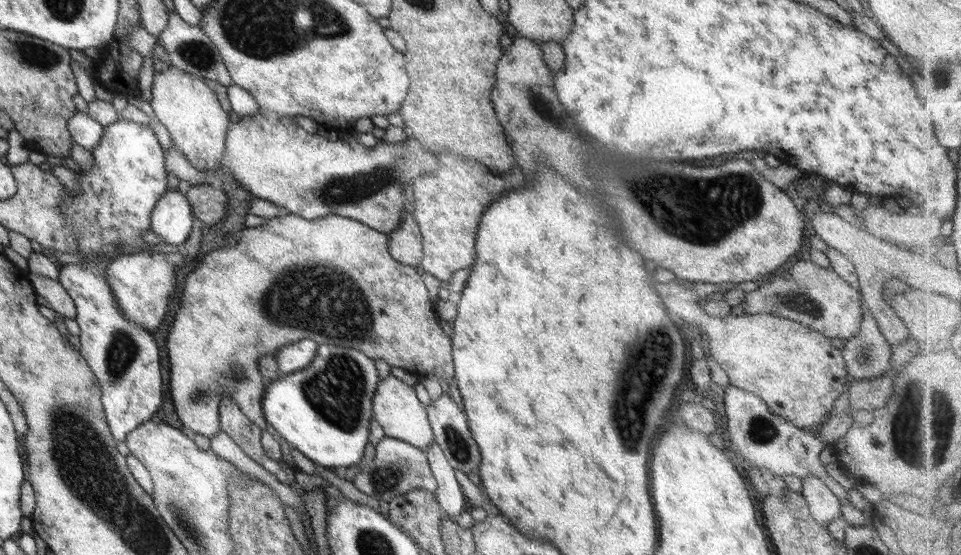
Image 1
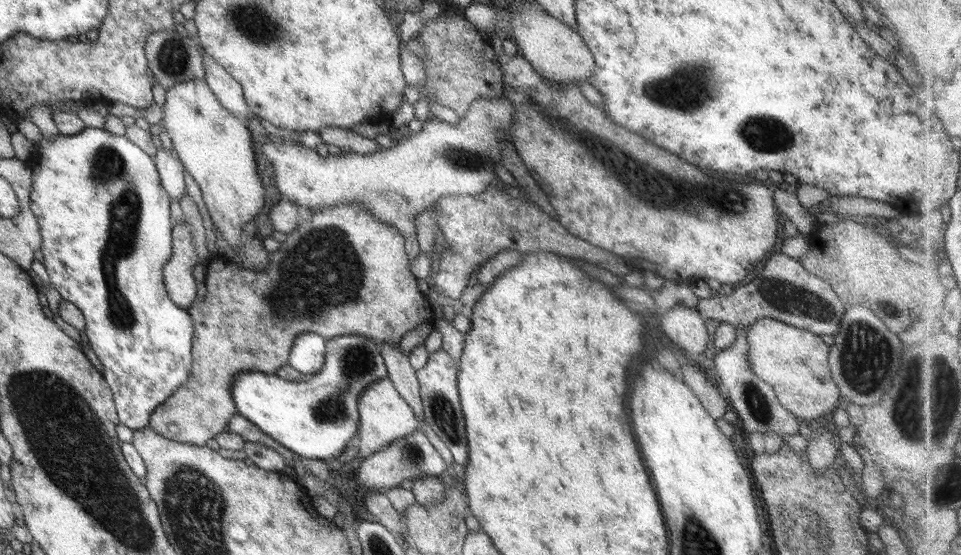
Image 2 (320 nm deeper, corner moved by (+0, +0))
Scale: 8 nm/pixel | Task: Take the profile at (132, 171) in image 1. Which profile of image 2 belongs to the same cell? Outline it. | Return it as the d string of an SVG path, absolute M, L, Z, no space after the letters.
M83 127L74 135L55 135L51 139L43 137L36 142L32 142L33 153L27 159L31 169L31 190L29 191L29 208L36 218L40 232L40 251L43 255L43 263L49 282L59 293L61 299L74 304L83 315L85 323L85 334L89 341L89 346L102 366L102 378L110 389L118 422L137 431L147 427L149 416L152 416L154 408L162 404L177 391L182 388L189 377L191 367L191 341L193 334L193 321L189 313L184 308L179 308L171 302L164 287L163 266L167 264L172 253L171 227L173 225L170 215L170 198L166 190L161 186L160 178L153 163L153 160L145 154L137 145L131 144L124 135L115 135L102 128Z

